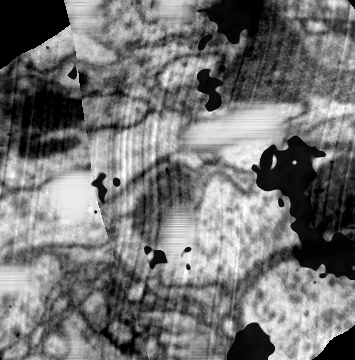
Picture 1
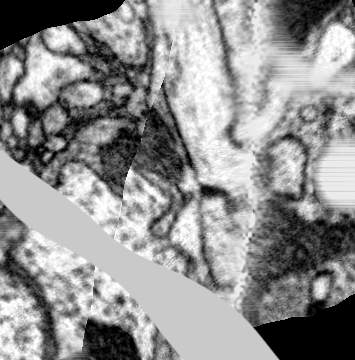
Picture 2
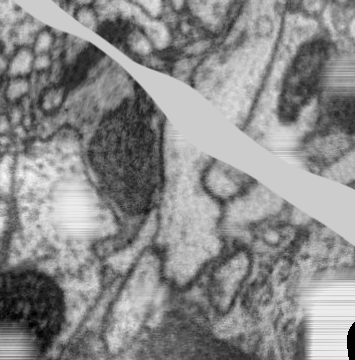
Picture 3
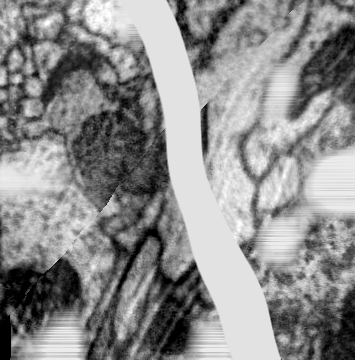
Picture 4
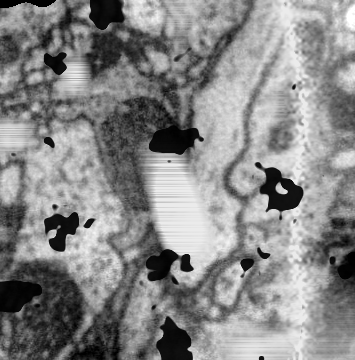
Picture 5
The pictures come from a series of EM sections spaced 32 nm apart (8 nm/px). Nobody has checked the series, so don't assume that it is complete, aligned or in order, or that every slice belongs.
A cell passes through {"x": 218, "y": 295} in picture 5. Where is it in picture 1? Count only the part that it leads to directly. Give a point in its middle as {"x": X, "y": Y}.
{"x": 191, "y": 69}

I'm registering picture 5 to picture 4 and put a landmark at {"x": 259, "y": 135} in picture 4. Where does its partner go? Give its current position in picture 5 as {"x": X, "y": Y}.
{"x": 244, "y": 166}

